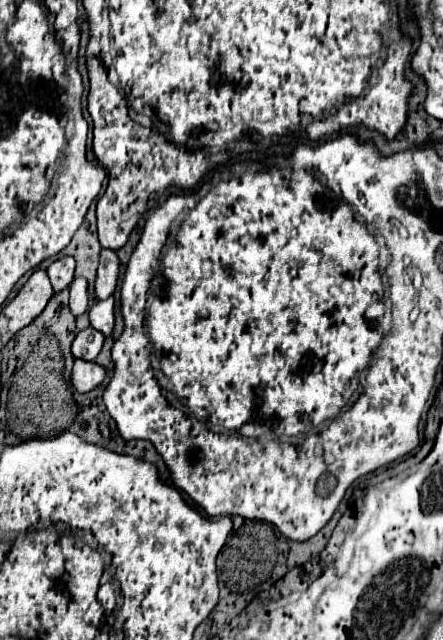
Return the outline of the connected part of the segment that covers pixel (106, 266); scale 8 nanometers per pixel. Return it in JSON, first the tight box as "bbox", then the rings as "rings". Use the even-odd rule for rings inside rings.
{"bbox":[96,250,120,300],"rings":[[[102,250],[100,252],[100,266],[98,266],[98,278],[96,278],[96,296],[98,300],[104,300],[114,294],[116,282],[120,274],[120,260],[114,250]]]}

